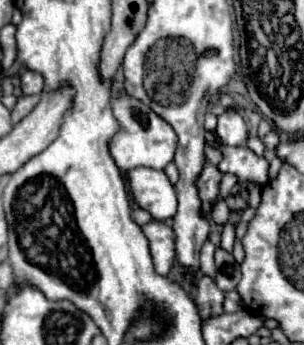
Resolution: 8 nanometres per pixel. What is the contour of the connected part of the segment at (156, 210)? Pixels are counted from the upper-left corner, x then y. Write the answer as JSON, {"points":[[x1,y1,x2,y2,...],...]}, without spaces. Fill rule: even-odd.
{"points":[[132,168,126,172,126,180,132,200,150,212,154,220,168,220,174,216,178,206,176,190,170,180,166,180,166,174,162,170]]}

